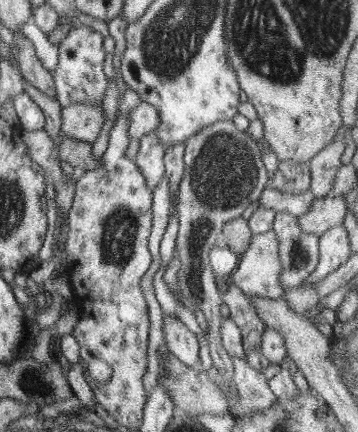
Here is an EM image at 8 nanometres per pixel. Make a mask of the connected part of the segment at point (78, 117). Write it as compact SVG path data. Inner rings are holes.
M74 103L61 109L61 131L68 137L94 144L104 125L102 103Z

